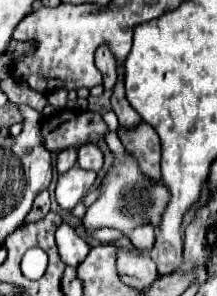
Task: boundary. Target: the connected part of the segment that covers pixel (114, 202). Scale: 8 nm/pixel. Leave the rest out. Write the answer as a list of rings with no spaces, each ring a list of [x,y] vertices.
[[[112,110],[102,114],[104,122],[108,124],[110,132],[106,134],[106,144],[114,154],[114,164],[110,166],[110,170],[106,172],[102,184],[100,184],[100,196],[98,200],[86,210],[84,216],[84,228],[96,230],[96,228],[116,228],[120,230],[124,236],[128,236],[136,226],[144,226],[144,224],[152,224],[154,228],[160,226],[160,214],[164,214],[164,206],[168,204],[168,188],[164,186],[164,182],[152,182],[138,166],[136,156],[132,152],[128,152],[120,138],[116,136],[116,114]]]

